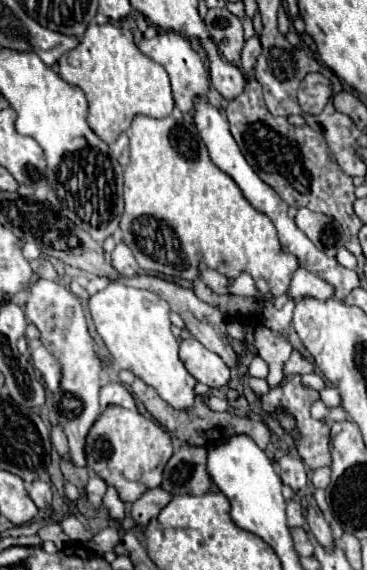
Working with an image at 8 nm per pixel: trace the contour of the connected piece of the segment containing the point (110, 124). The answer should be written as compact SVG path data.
M90 24L80 44L58 60L58 74L72 86L80 86L88 100L88 126L106 144L112 144L130 128L136 114L166 118L172 114L174 98L166 70L144 56L132 38L130 30L114 24Z

